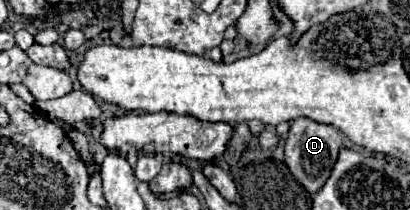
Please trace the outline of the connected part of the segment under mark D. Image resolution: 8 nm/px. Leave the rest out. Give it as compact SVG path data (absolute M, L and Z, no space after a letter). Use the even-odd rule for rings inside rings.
M297 118L291 122L291 130L289 130L289 136L285 142L285 164L289 166L291 174L309 192L317 192L325 184L325 180L329 178L329 174L337 162L341 144L343 144L343 140L341 140L341 132L337 128L313 122L309 118Z

